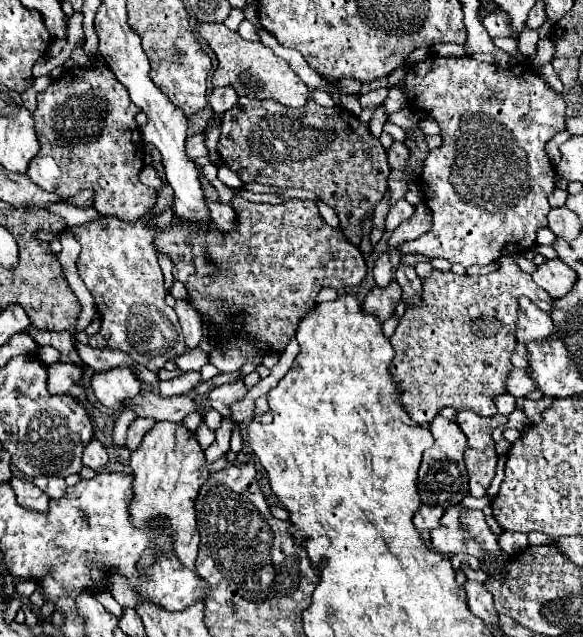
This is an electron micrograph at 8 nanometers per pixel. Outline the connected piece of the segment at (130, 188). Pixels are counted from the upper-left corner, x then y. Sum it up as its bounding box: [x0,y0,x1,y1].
[28,68,158,222]

